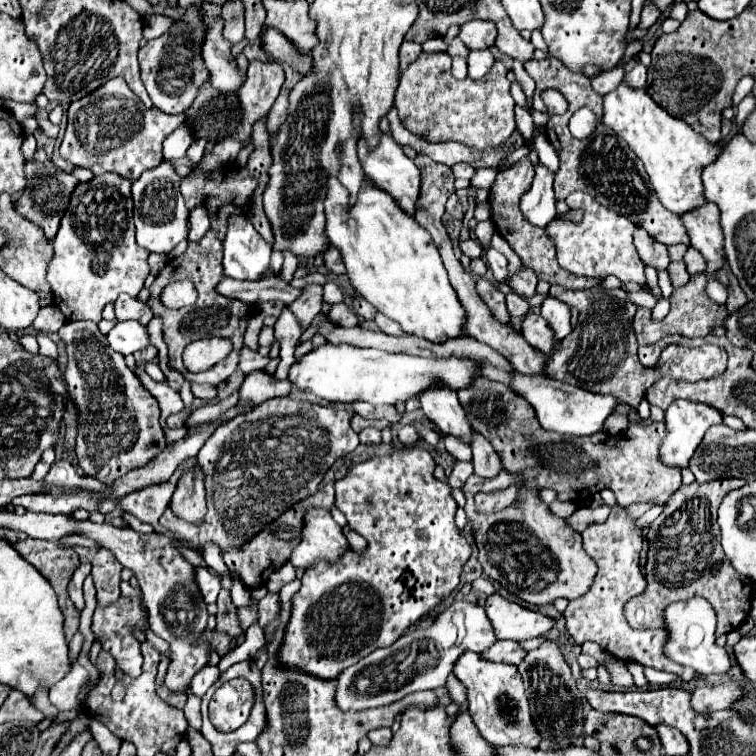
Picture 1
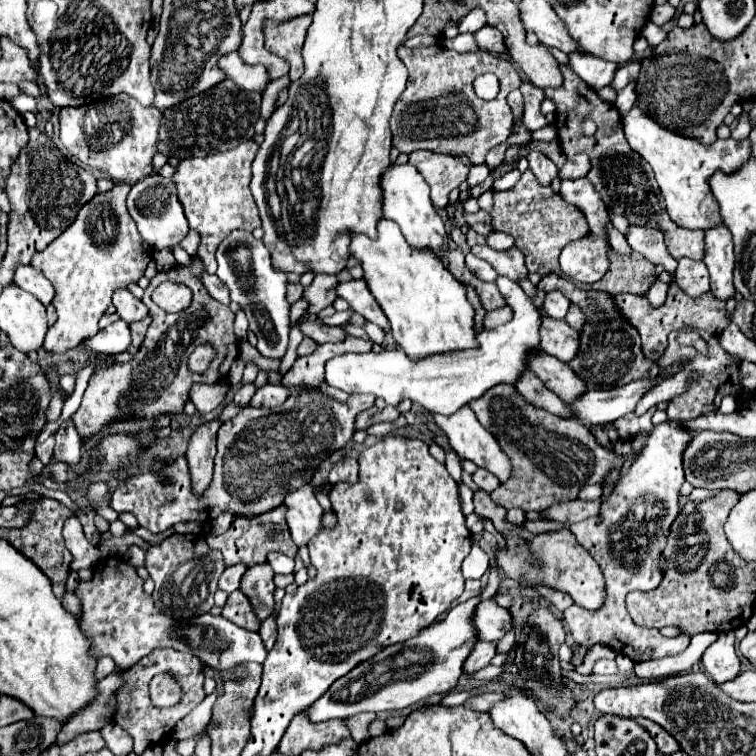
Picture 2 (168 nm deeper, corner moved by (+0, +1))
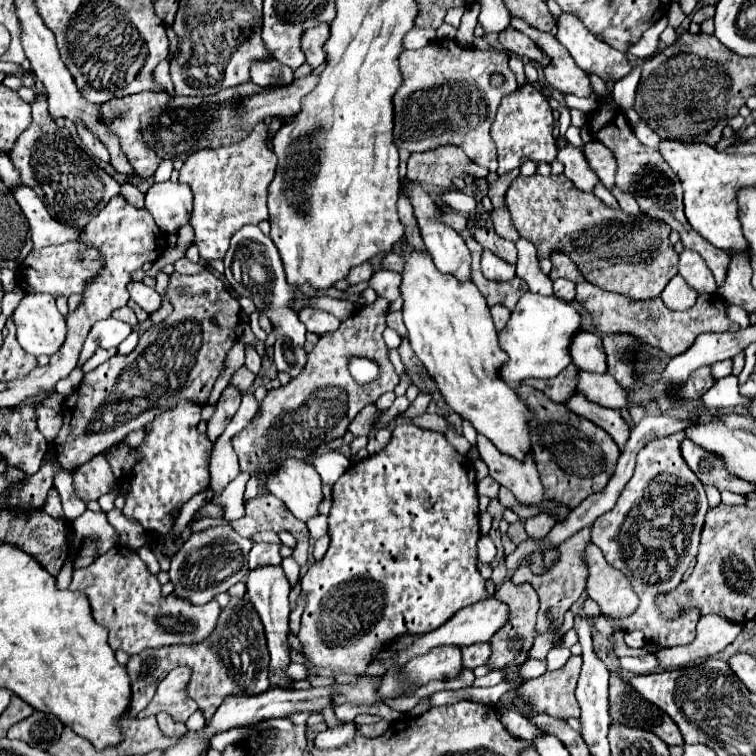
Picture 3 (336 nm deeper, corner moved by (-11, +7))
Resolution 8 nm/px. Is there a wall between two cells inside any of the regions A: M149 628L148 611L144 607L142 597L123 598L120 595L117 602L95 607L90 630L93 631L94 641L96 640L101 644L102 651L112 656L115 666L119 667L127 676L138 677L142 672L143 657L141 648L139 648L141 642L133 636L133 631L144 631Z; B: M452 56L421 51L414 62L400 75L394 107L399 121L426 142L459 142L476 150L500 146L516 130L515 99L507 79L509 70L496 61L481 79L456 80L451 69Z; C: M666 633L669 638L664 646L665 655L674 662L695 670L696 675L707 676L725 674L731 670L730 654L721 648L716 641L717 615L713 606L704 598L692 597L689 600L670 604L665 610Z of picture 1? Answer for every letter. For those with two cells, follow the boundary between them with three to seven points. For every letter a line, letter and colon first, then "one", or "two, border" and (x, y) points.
A: one
B: one
C: one

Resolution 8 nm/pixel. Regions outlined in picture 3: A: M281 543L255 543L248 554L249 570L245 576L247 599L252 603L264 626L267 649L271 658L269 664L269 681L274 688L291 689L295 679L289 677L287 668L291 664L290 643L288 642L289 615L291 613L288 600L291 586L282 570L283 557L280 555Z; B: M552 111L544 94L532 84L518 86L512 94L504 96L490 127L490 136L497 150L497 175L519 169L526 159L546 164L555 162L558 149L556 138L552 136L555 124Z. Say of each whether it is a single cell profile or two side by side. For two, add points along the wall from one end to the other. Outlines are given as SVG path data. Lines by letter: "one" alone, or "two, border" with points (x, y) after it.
A: two, border (280, 566), (266, 563), (249, 570)
B: one

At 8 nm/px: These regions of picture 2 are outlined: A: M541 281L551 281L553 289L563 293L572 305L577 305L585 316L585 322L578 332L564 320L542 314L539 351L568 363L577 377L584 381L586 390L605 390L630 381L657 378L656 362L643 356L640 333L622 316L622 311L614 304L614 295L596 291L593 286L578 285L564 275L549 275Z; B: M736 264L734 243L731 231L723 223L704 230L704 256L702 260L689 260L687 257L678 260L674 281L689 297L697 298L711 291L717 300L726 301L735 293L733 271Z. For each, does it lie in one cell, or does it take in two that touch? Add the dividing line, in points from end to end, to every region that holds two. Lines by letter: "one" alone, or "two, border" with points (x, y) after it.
A: two, border (579, 332), (577, 350), (575, 355), (567, 362)
B: two, border (702, 259), (708, 273), (710, 290)

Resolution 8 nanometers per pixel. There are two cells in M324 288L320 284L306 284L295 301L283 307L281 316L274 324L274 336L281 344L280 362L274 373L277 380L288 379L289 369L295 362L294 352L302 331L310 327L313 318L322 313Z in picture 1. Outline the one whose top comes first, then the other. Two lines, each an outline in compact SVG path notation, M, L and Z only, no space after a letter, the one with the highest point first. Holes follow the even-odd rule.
M306 284L302 288L301 295L295 301L288 304L288 310L298 320L298 326L302 331L310 327L313 318L322 313L324 302L324 288L320 284Z
M283 307L281 316L279 316L277 323L274 324L274 336L281 344L280 346L280 362L274 373L277 380L288 379L289 369L292 363L295 362L294 352L297 344L299 344L302 330L298 326L298 320L288 310L288 307Z

